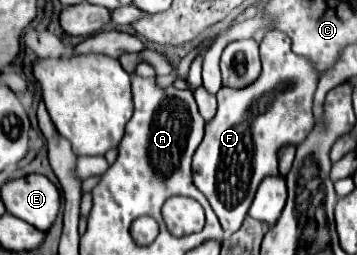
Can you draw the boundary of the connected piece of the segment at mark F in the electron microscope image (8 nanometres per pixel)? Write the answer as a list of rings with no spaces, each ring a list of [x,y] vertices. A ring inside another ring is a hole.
[[[270,31],[260,43],[262,57],[262,75],[244,89],[228,89],[222,87],[218,91],[218,113],[212,121],[206,123],[206,135],[192,157],[192,181],[206,195],[214,213],[220,219],[222,229],[230,235],[240,229],[248,207],[254,199],[254,193],[264,177],[278,175],[278,151],[284,145],[300,145],[314,127],[312,117],[312,97],[318,85],[316,69],[304,61],[304,57],[296,57],[290,49],[288,37],[284,33]]]

